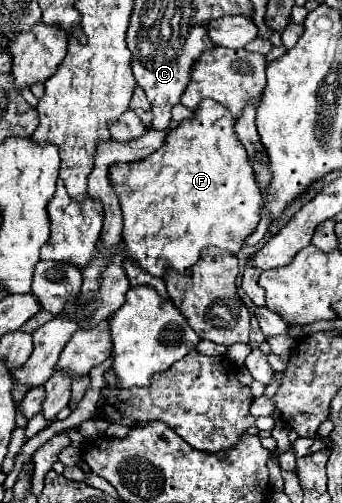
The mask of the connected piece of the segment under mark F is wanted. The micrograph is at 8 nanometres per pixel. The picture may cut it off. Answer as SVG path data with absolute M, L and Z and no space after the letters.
M201 101L199 109L193 111L193 117L171 129L165 143L155 153L135 163L111 165L109 179L123 211L123 241L127 245L127 257L147 273L157 277L163 277L167 269L187 273L187 267L193 267L199 261L201 249L219 247L237 253L243 241L255 231L263 193L255 181L247 151L235 137L233 125L235 119L227 109L223 109L223 105L217 101Z

